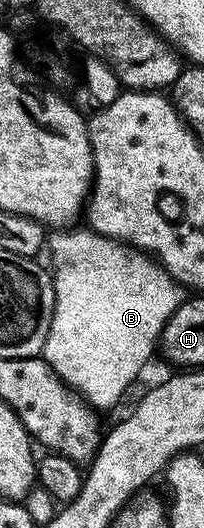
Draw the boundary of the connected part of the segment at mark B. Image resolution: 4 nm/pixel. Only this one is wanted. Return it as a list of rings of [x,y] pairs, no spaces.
[[[83,228],[80,234],[75,232],[55,232],[49,238],[49,250],[51,246],[51,258],[55,261],[56,270],[53,270],[53,281],[55,284],[55,307],[53,308],[53,320],[49,324],[49,336],[43,345],[41,355],[44,362],[49,363],[55,375],[64,384],[75,391],[80,398],[84,399],[88,406],[96,411],[104,412],[110,406],[115,406],[119,402],[119,397],[130,388],[135,382],[135,377],[143,370],[143,365],[151,358],[151,353],[156,353],[157,343],[160,341],[165,324],[173,316],[173,312],[185,300],[184,287],[180,286],[158,262],[149,254],[144,254],[142,250],[137,250],[133,246],[128,246],[125,242],[118,242],[112,238],[106,238],[96,234],[90,228]]]

